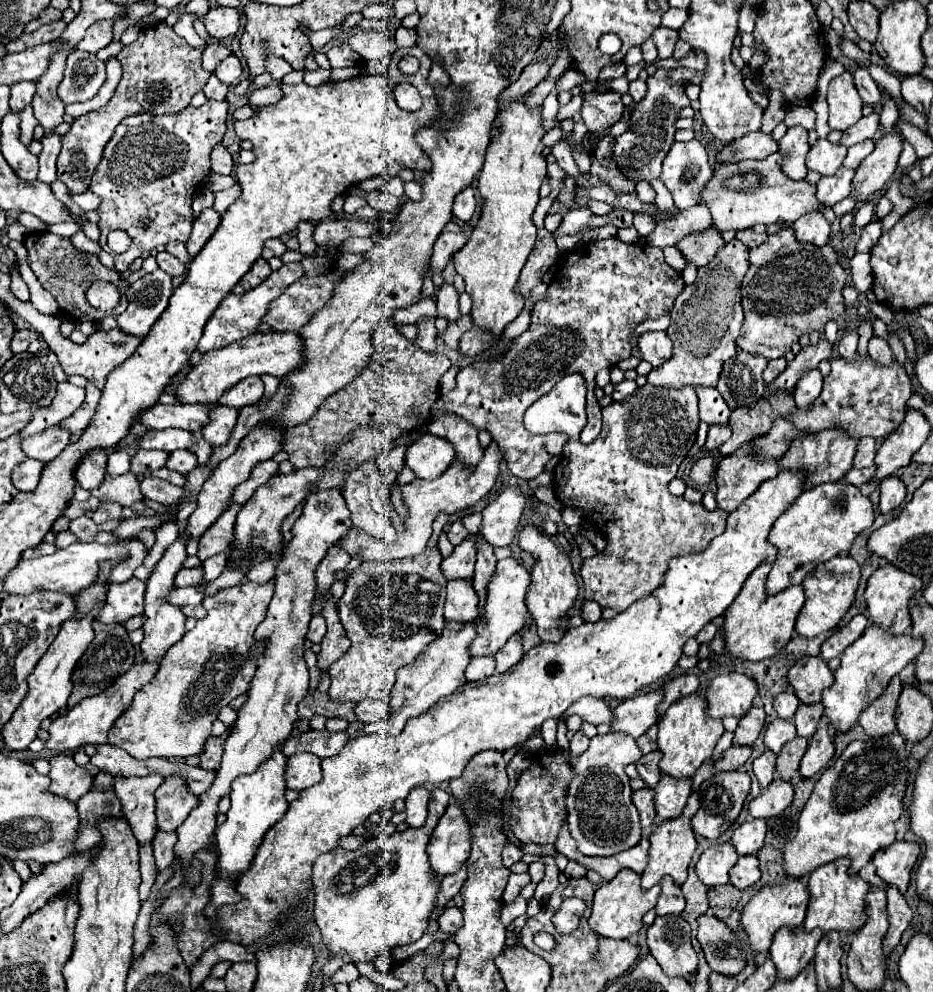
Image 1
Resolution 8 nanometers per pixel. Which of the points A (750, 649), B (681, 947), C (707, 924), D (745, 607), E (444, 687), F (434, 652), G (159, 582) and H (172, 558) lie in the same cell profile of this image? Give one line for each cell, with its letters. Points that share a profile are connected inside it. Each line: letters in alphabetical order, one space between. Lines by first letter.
A D
B
C
E F
G H

